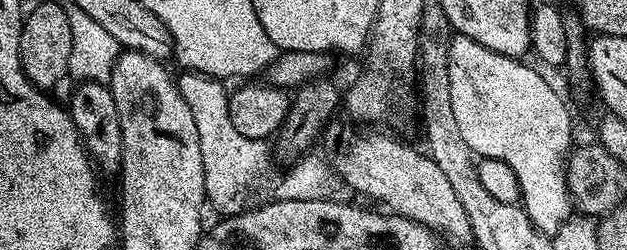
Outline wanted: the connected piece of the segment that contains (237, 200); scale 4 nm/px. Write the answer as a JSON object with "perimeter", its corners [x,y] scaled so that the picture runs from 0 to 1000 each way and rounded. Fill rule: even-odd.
{"perimeter":[[[292,284],[281,312],[281,340],[289,364],[289,388],[301,424],[301,444],[308,456],[308,492],[313,496],[314,548],[321,600],[322,668],[327,688],[327,756],[335,848],[337,836],[348,872],[372,868],[391,856],[397,844],[407,844],[416,824],[434,808],[455,800],[531,800],[534,808],[558,812],[568,800],[566,756],[557,748],[530,676],[526,648],[502,604],[486,612],[470,676],[467,704],[458,708],[445,700],[432,604],[423,556],[407,560],[402,548],[391,544],[372,500],[368,448],[364,436],[365,372],[354,320],[343,308],[314,292],[313,284]]]}

